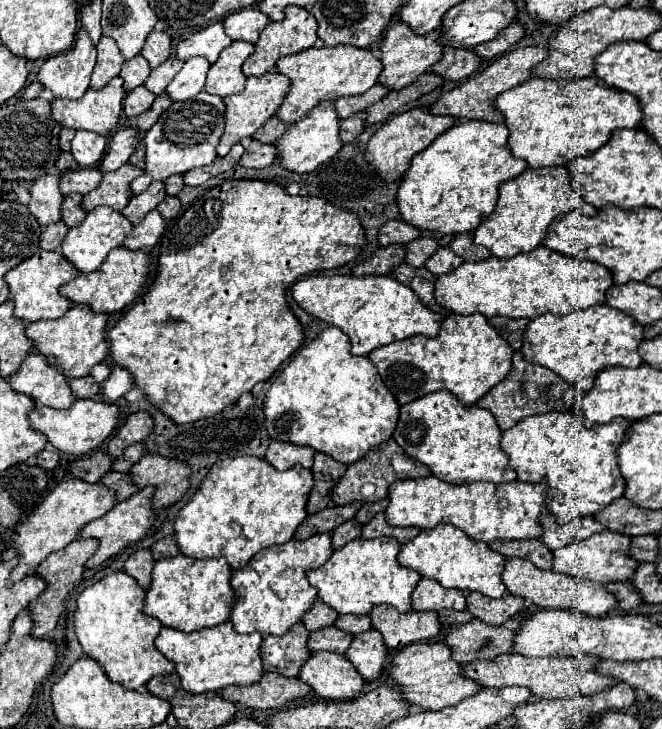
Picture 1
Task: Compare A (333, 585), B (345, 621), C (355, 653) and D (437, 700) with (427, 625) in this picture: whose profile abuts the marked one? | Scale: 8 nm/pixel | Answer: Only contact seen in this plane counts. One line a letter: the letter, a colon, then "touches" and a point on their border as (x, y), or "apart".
A: touches (389, 605)
B: touches (370, 620)
C: touches (382, 638)
D: touches (408, 644)

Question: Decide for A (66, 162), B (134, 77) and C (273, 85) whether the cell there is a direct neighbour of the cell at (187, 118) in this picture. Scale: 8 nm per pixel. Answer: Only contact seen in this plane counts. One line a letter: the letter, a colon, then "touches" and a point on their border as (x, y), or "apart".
A: apart
B: apart
C: touches (223, 128)

